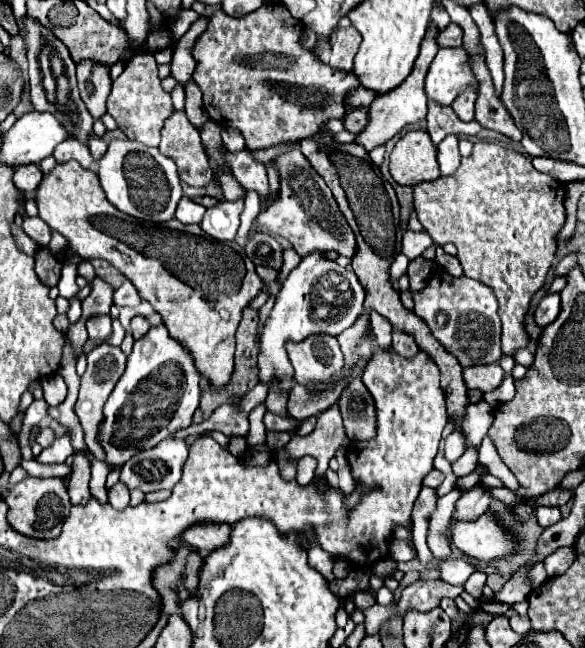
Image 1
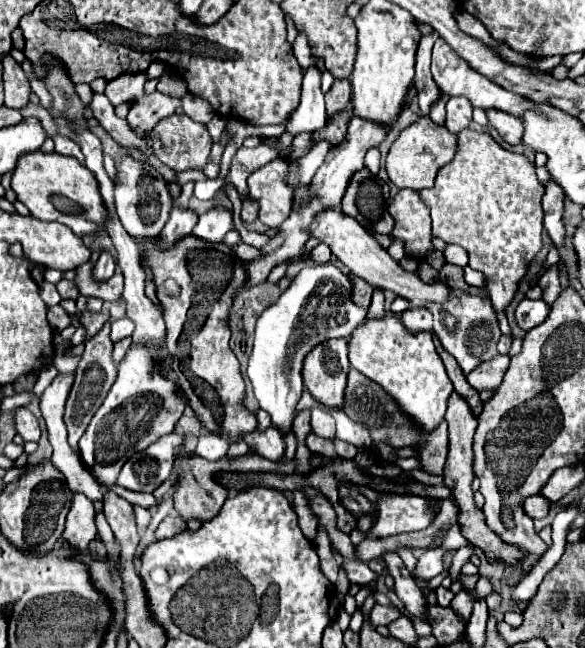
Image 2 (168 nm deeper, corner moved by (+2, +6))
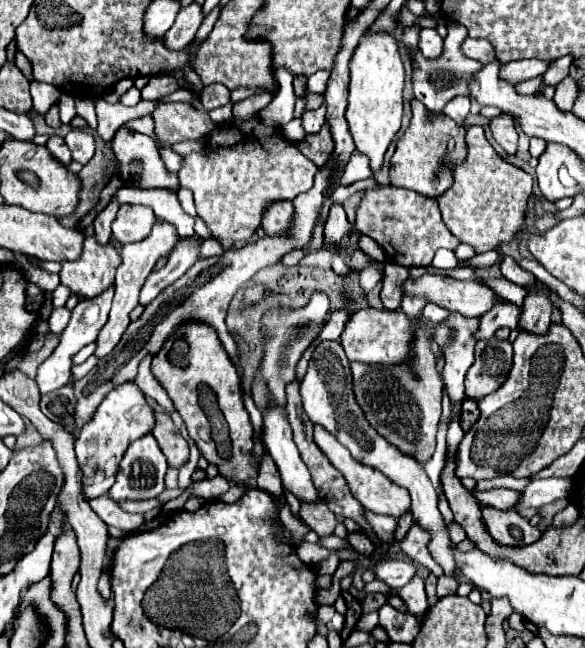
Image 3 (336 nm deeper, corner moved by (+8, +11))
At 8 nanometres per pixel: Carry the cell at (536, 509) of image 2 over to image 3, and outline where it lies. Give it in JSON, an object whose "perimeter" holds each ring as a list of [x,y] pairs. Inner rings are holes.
{"perimeter":[[[490,489],[490,491],[474,491],[480,505],[492,505],[502,511],[510,511],[520,501],[520,491],[512,489]]]}

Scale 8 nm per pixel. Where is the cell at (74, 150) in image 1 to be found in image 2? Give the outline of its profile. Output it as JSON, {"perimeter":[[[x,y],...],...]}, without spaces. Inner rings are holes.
{"perimeter":[[[54,136],[54,144],[56,144],[56,152],[58,154],[72,156],[72,158],[76,158],[82,164],[82,150],[80,150],[80,146],[74,140],[70,140],[66,136]]]}

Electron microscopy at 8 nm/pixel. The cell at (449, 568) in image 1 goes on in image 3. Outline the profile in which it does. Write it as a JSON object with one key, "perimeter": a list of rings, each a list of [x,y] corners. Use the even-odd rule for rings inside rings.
{"perimeter":[[[380,561],[374,567],[378,579],[386,581],[388,587],[400,589],[416,577],[416,565],[412,561]]]}

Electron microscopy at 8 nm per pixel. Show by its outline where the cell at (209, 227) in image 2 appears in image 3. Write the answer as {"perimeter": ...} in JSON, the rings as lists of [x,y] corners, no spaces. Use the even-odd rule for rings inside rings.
{"perimeter":[[[196,233],[192,237],[180,239],[168,257],[168,263],[160,271],[152,271],[152,275],[142,285],[140,305],[148,305],[160,291],[164,291],[176,279],[180,279],[200,259],[202,243],[204,243],[204,237]]]}

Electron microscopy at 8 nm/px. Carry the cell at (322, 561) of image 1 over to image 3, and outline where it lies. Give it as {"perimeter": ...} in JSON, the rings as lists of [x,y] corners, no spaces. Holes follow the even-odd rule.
{"perimeter":[[[148,433],[146,437],[134,441],[116,475],[116,483],[110,489],[114,501],[122,499],[152,499],[164,491],[166,457],[160,453],[156,439]]]}

